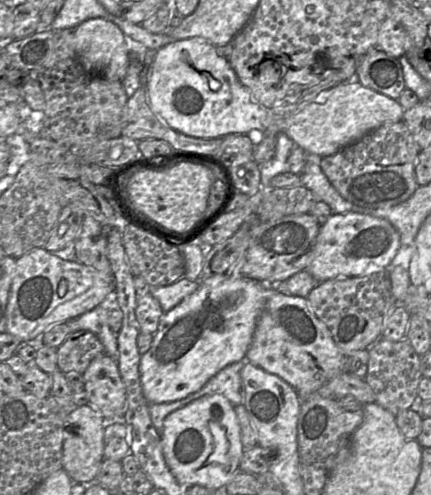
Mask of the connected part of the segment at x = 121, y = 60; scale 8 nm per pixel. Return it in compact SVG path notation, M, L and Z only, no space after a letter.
M102 18L85 20L73 29L75 50L84 70L109 81L122 81L130 63L130 53L122 31L112 22Z

